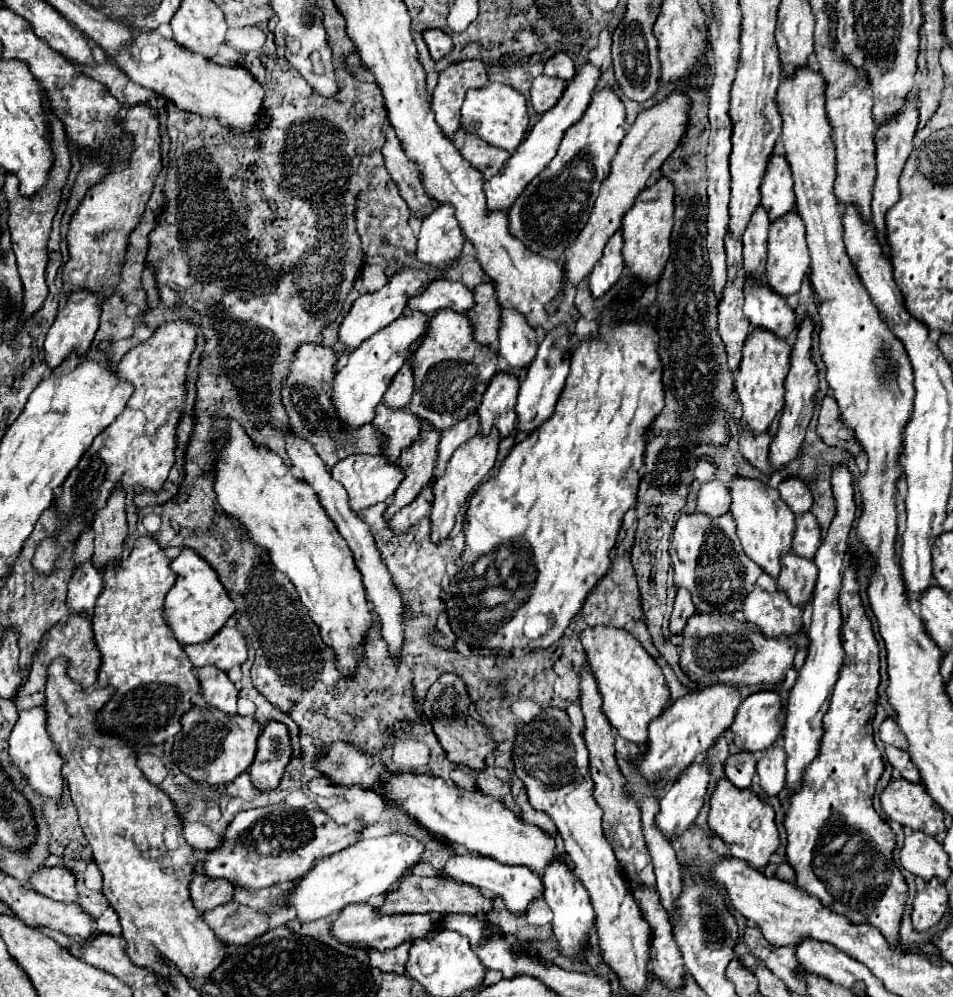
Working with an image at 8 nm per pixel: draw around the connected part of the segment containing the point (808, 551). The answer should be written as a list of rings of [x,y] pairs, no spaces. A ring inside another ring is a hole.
[[[802,513],[796,517],[796,533],[794,533],[794,553],[804,559],[814,559],[816,549],[820,547],[822,535],[820,525],[812,513]]]

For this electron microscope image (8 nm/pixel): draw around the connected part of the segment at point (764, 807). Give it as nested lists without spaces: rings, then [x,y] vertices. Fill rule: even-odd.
[[[720,779],[712,793],[708,825],[730,847],[732,857],[740,857],[756,869],[764,869],[764,865],[770,863],[770,855],[774,855],[780,847],[772,805],[762,801],[750,789],[734,787],[728,779]]]

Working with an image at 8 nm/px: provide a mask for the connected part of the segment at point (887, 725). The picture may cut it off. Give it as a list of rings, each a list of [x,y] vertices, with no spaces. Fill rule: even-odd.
[[[888,717],[882,725],[880,725],[880,739],[888,745],[894,745],[898,749],[906,749],[908,747],[908,741],[902,733],[902,729],[896,725],[896,719],[894,717]]]

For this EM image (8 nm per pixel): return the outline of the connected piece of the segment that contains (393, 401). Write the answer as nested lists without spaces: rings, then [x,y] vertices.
[[[404,365],[400,373],[396,373],[396,377],[392,379],[392,385],[388,387],[388,391],[384,393],[384,403],[392,409],[406,407],[408,401],[412,399],[412,391],[414,391],[412,365]]]

